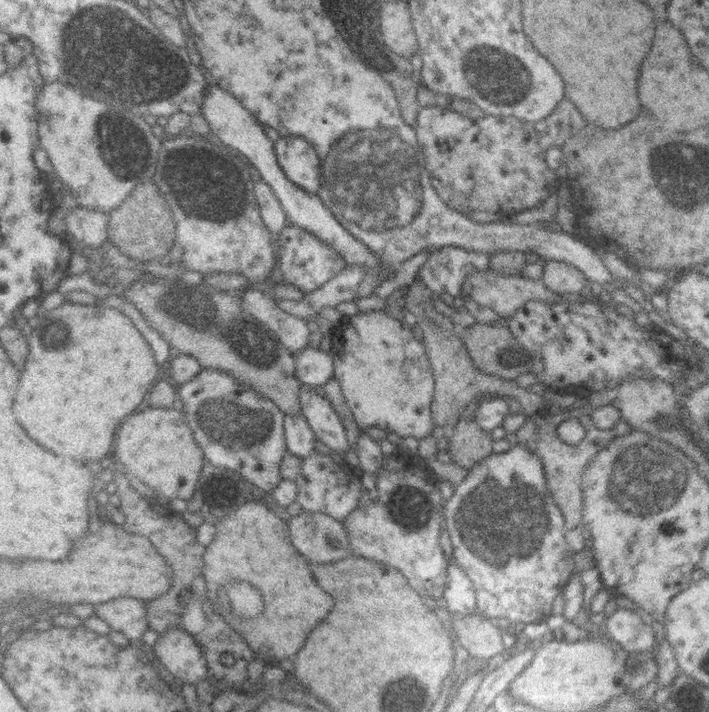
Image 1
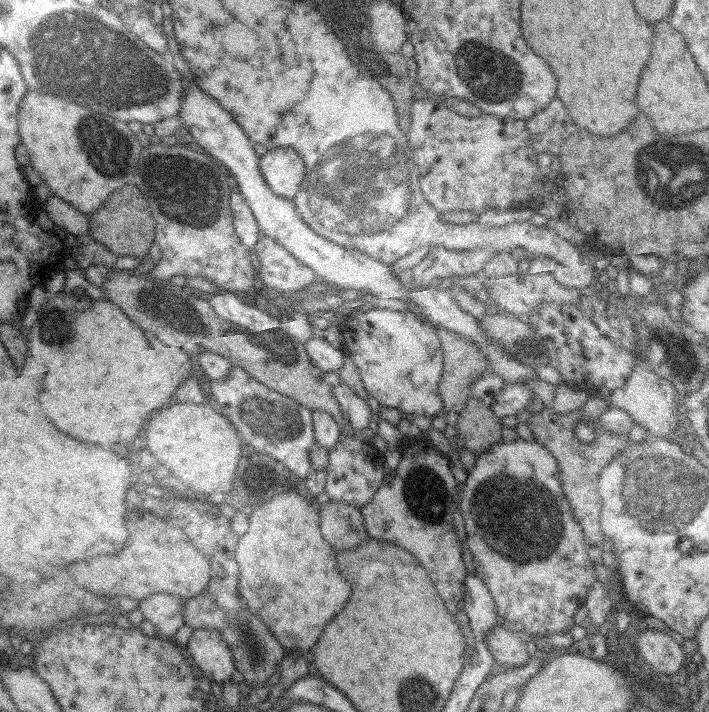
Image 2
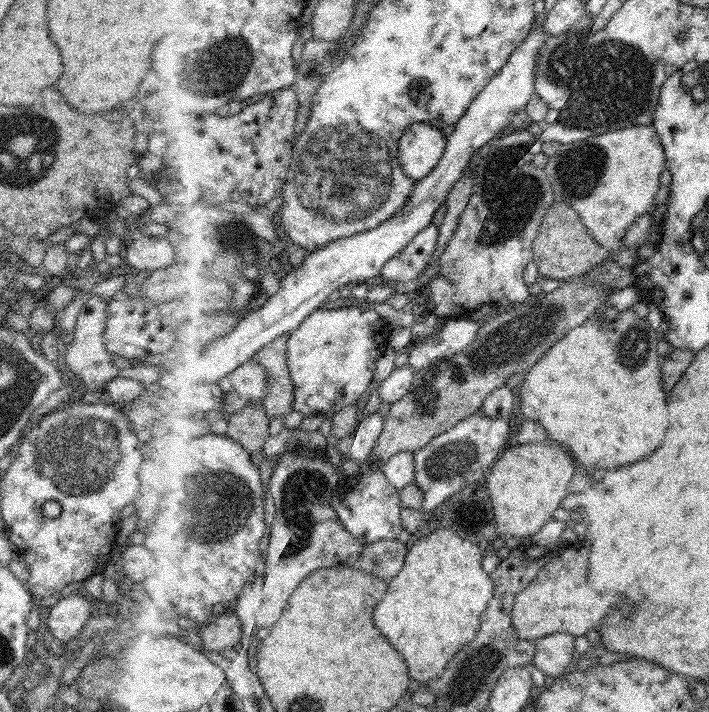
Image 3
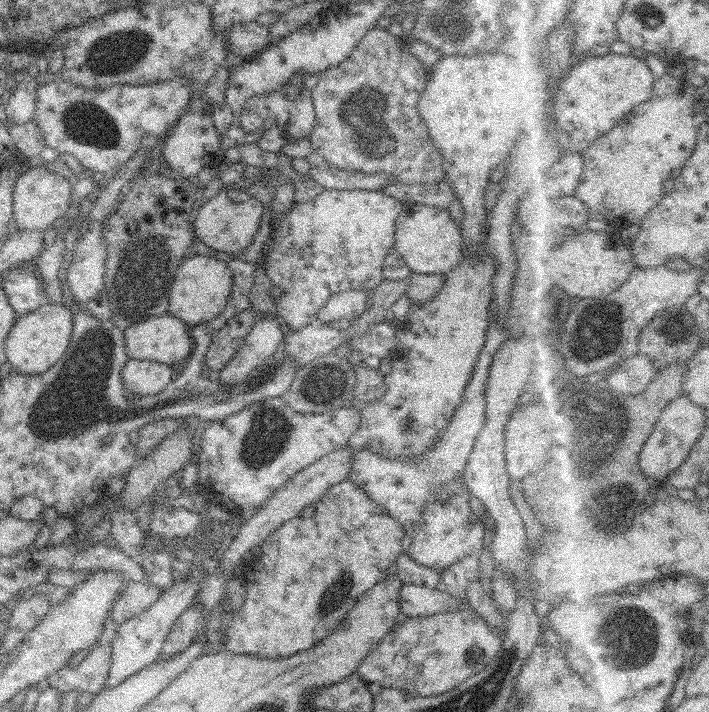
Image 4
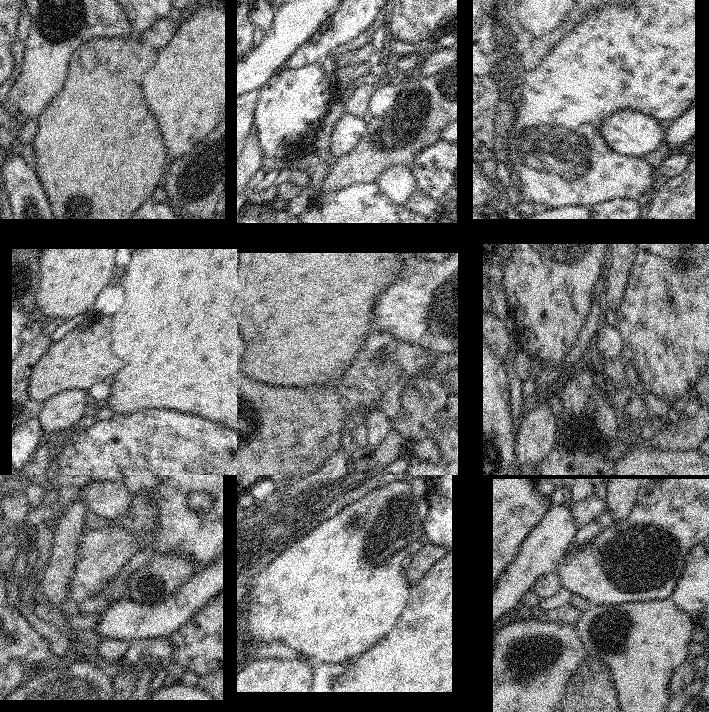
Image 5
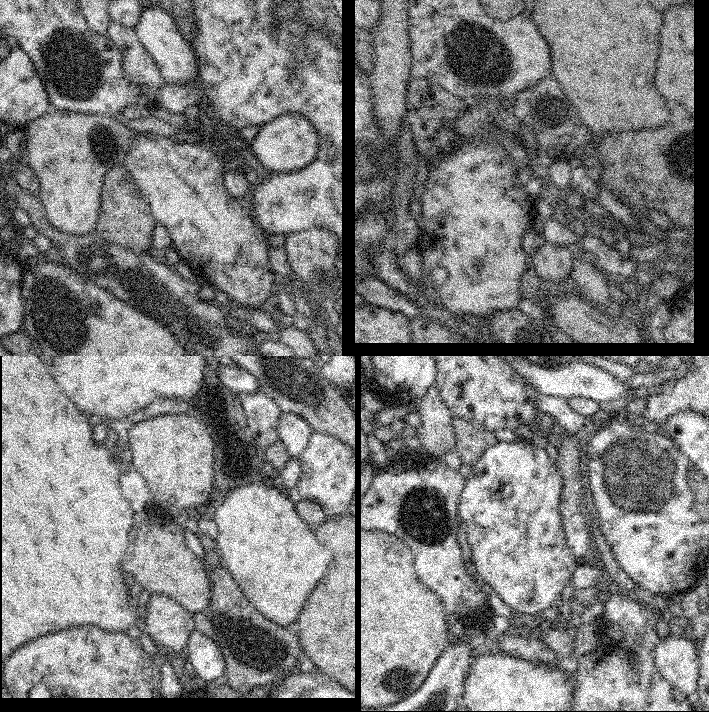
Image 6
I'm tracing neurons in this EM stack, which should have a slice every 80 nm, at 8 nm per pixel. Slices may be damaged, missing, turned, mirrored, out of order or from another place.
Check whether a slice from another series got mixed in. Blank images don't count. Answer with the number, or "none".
4

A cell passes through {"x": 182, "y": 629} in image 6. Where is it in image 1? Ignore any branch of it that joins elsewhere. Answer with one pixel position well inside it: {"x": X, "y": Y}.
{"x": 125, "y": 615}

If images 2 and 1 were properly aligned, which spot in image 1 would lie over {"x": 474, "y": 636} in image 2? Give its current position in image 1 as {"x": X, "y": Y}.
{"x": 457, "y": 632}

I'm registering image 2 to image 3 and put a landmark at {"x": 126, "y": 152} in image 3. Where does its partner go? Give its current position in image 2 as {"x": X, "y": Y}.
{"x": 572, "y": 176}

